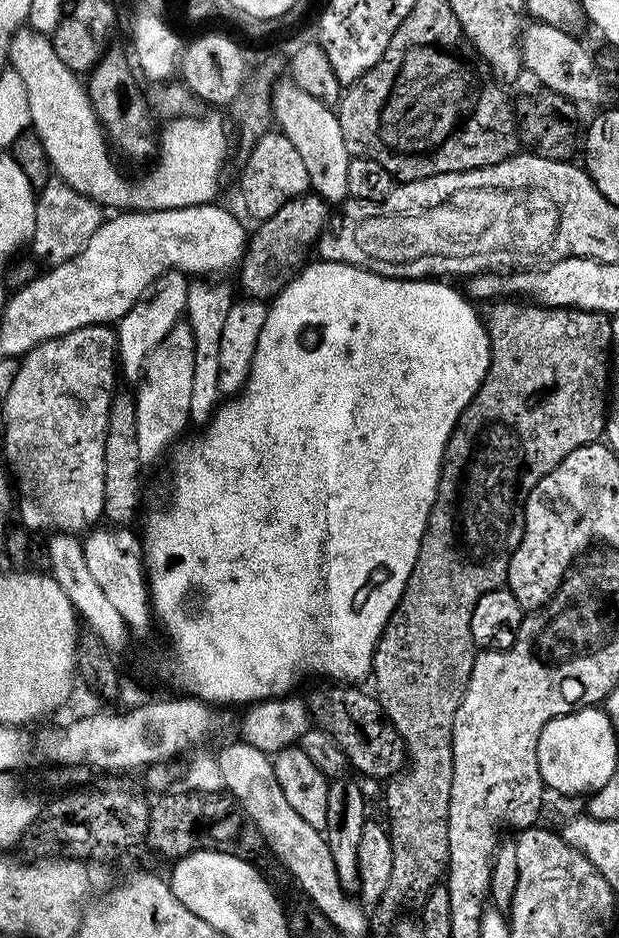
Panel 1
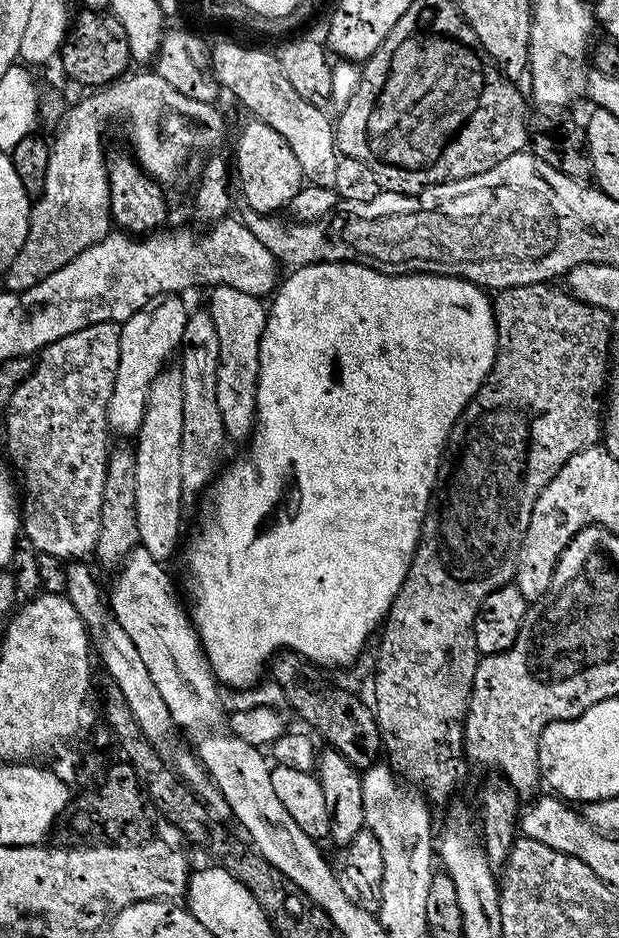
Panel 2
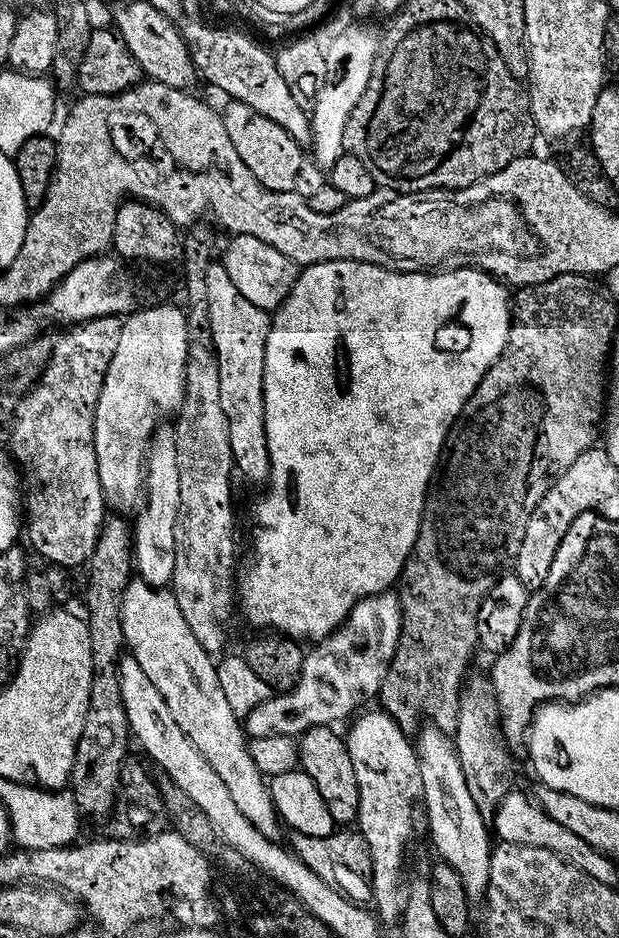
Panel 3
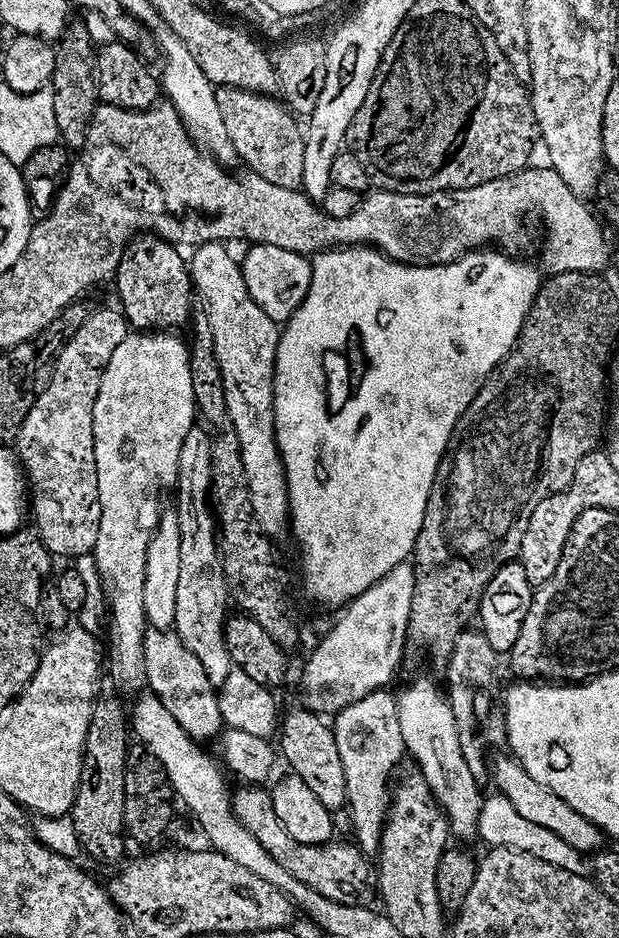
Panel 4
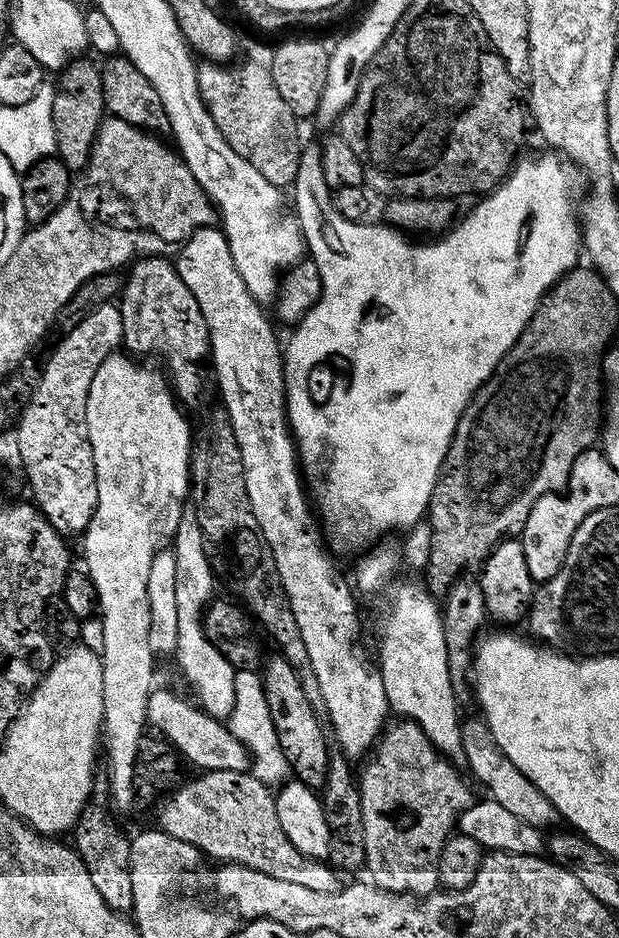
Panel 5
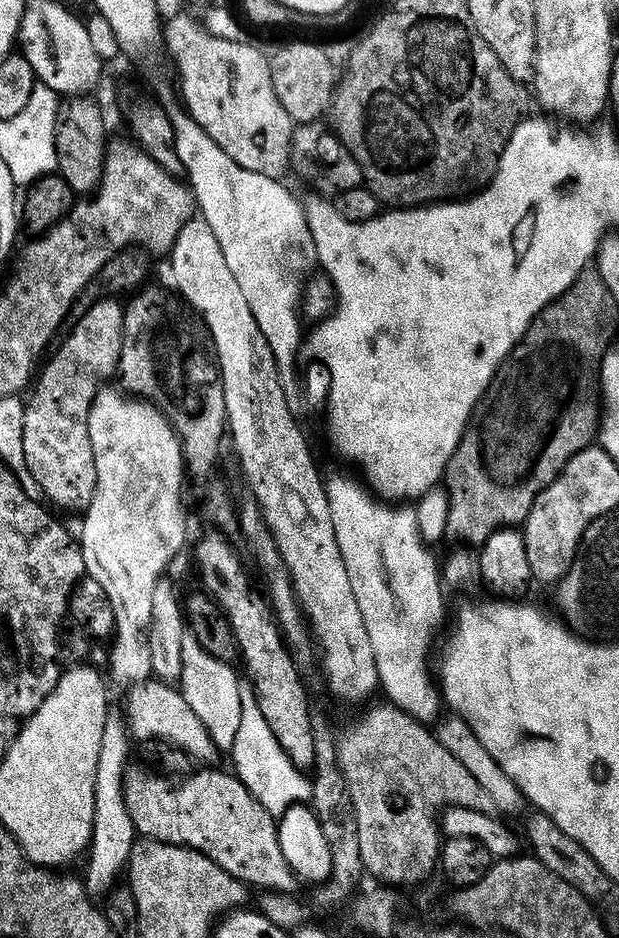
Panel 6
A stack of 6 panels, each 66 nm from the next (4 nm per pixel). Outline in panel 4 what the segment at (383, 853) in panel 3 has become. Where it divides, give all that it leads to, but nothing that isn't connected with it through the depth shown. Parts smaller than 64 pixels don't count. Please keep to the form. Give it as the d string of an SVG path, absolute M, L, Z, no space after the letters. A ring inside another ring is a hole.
M381 690L366 694L360 701L347 705L334 716L335 742L346 773L347 807L356 836L354 840L360 851L369 858L379 853L384 821L391 804L390 776L406 756L396 696L389 692Z

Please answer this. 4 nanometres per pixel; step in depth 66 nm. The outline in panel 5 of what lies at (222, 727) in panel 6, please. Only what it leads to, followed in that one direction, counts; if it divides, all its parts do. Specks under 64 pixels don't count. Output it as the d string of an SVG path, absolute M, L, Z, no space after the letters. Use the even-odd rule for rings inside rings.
M185 510L178 522L176 535L170 541L170 550L174 554L175 581L174 595L178 606L178 646L174 660L180 663L186 679L196 691L195 703L209 716L227 718L234 706L234 680L237 669L233 668L222 654L210 642L204 629L204 609L212 603L216 588L216 576L212 573L212 564L204 553L205 536L202 527L196 521L192 510Z

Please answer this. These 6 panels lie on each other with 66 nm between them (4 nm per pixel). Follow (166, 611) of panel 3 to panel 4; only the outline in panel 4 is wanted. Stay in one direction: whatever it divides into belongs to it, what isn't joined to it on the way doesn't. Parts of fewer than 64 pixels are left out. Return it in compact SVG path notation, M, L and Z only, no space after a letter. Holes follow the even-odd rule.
M155 626L144 633L144 674L148 680L147 687L160 697L160 701L174 714L178 726L186 730L186 734L197 742L205 742L213 736L219 737L222 732L220 715L220 697L217 685L206 678L206 670L202 670L202 662L194 658L194 654L180 641L175 631Z

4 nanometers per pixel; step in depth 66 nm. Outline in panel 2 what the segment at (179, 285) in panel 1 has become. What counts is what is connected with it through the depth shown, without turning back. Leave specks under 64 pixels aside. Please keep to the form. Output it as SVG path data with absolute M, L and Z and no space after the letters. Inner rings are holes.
M165 295L120 324L120 357L108 407L108 426L113 433L121 432L122 435L128 436L124 438L135 437L139 431L150 386L154 378L158 378L158 374L163 372L171 361L168 359L171 356L173 359L174 353L181 347L190 308L180 300L183 299L179 295Z

